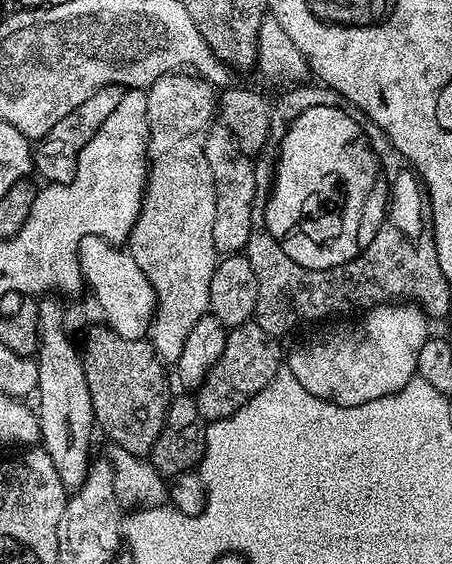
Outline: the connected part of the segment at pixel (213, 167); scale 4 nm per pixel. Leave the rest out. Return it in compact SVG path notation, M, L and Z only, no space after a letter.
M213 123L206 134L206 163L210 165L210 174L216 187L216 209L214 210L214 246L220 254L240 254L247 249L252 231L252 203L256 197L256 166L253 157L240 149L232 132L222 123Z

